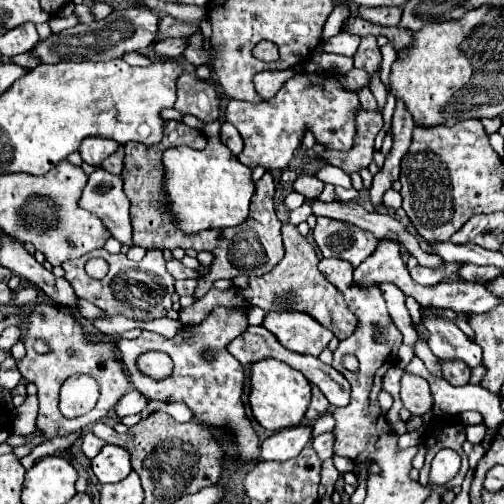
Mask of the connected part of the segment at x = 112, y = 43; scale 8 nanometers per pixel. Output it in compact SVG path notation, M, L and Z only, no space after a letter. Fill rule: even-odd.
M144 5L114 9L106 19L94 21L90 25L76 25L62 33L52 33L48 39L40 41L34 47L34 55L40 57L42 63L60 63L60 61L108 61L118 59L128 51L136 51L148 47L158 31L160 15Z

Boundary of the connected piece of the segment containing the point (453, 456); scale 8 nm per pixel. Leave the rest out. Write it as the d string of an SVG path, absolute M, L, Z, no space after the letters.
M442 449L432 461L432 483L448 483L460 469L460 457L452 449Z

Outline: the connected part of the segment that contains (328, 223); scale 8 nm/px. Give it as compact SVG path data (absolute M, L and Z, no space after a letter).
M316 217L316 227L312 233L324 257L350 261L354 267L358 267L376 249L376 239L372 233L336 219Z

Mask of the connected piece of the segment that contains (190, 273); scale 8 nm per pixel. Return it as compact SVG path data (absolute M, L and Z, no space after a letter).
M168 259L166 261L166 267L168 267L168 273L174 277L174 279L198 279L198 271L194 269L188 269L180 263L180 259Z

